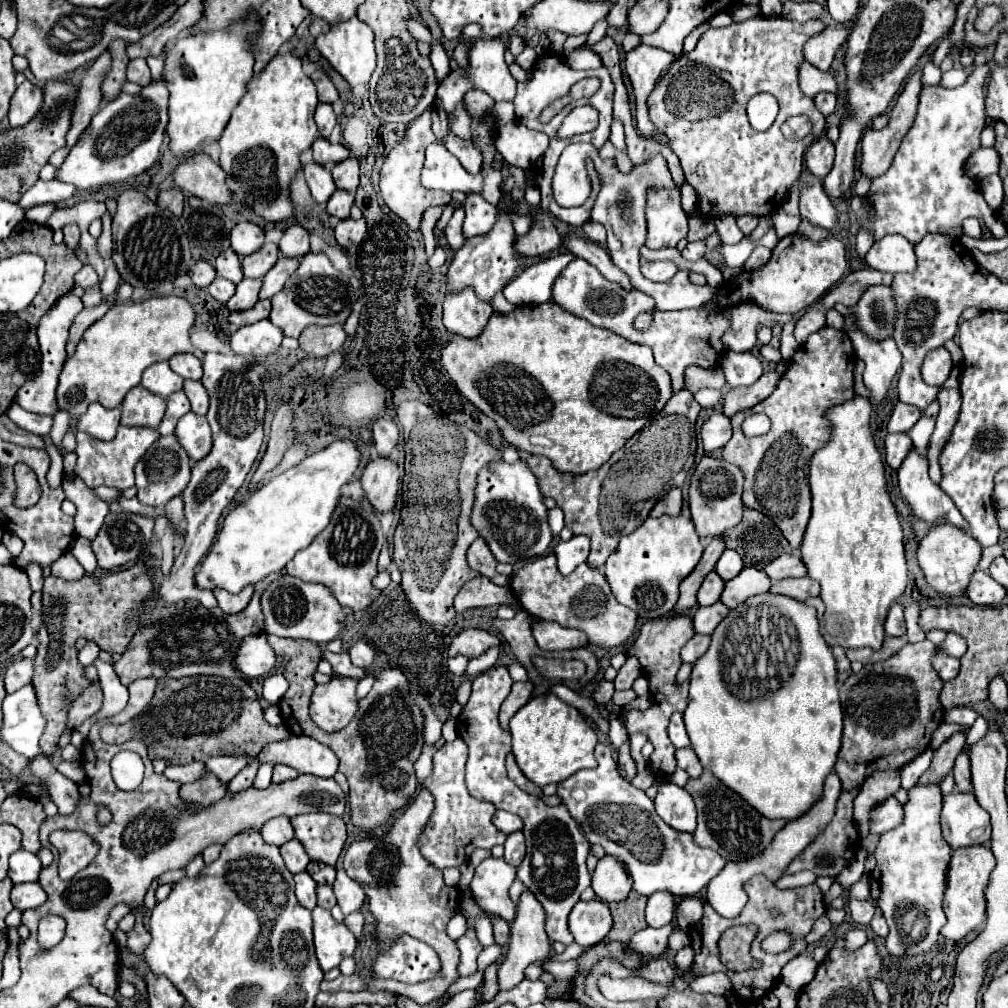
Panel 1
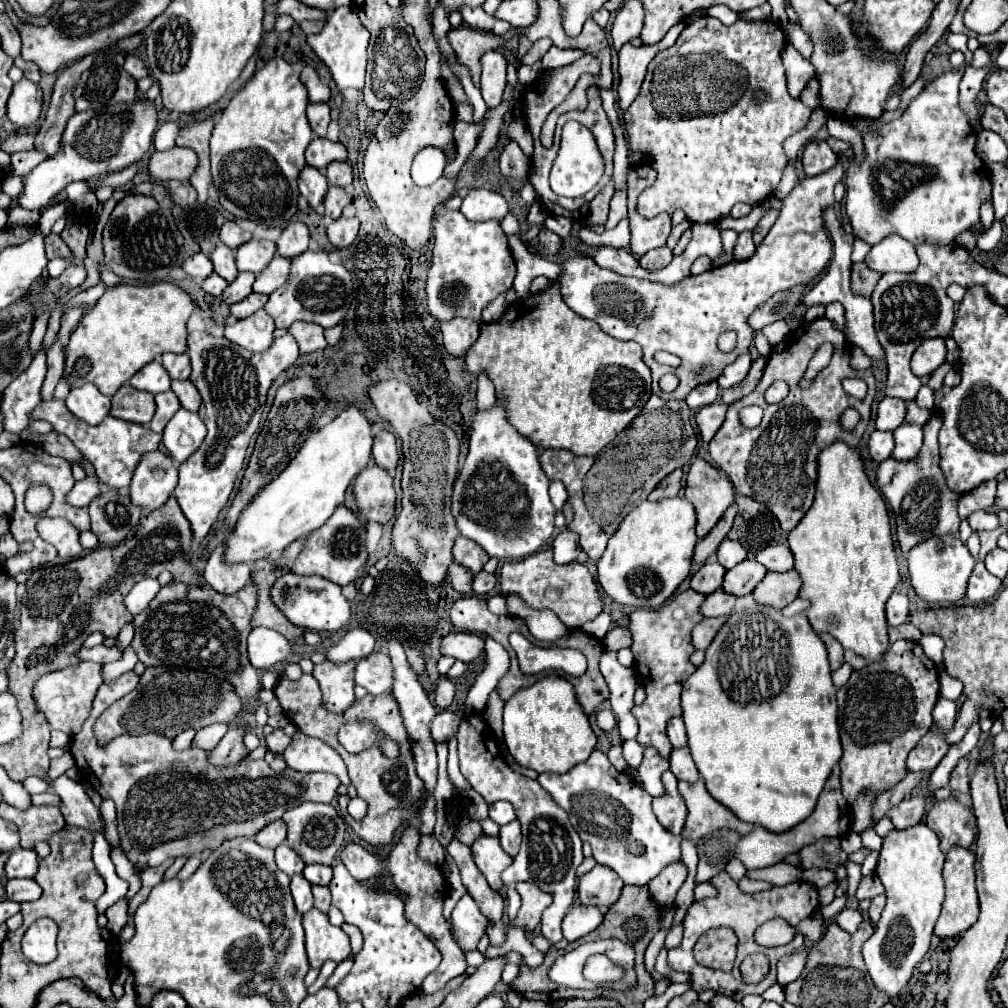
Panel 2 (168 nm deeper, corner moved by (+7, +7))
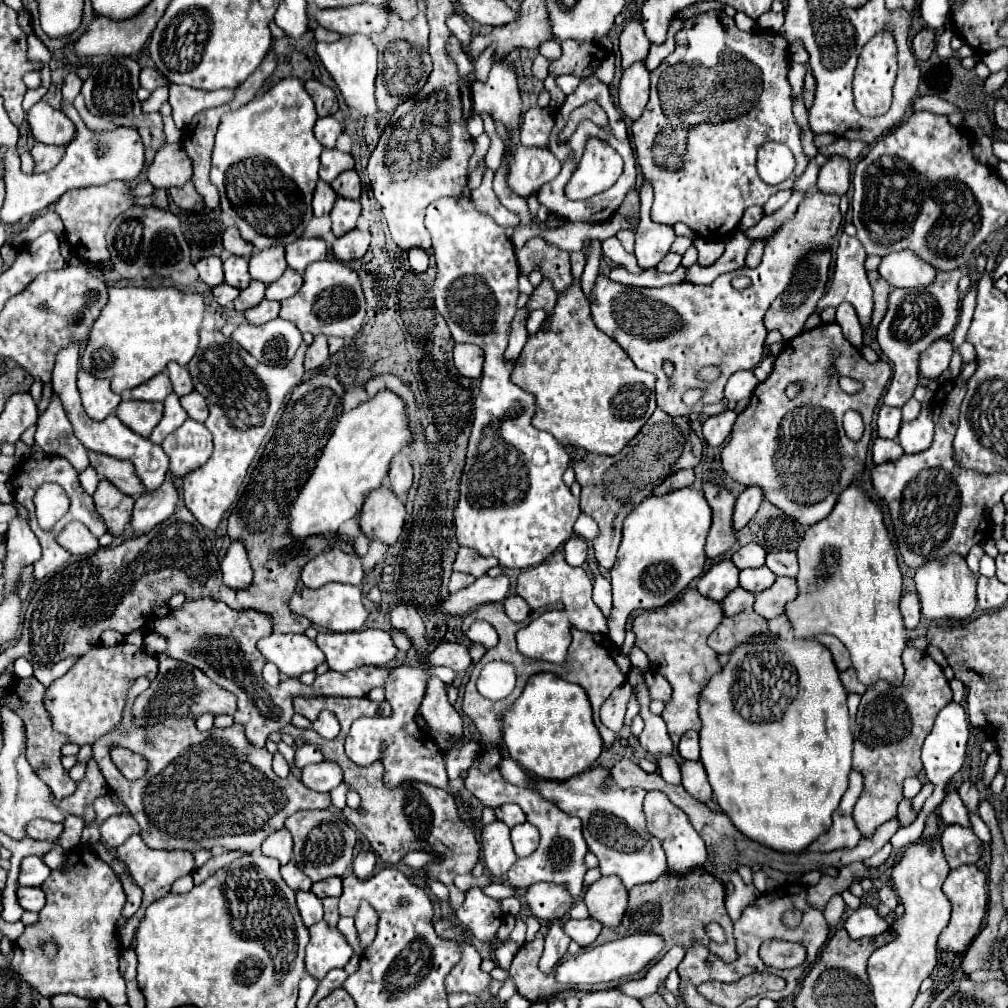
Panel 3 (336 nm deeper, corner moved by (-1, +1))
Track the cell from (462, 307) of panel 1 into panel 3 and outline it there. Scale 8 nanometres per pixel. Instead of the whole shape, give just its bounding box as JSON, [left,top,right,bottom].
[453,343,483,379]

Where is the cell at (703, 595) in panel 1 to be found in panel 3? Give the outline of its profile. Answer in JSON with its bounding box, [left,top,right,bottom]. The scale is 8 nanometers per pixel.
[697,559,739,601]

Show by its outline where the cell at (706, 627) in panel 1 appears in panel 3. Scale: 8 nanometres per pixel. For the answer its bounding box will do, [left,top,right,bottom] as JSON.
[721,587,753,617]

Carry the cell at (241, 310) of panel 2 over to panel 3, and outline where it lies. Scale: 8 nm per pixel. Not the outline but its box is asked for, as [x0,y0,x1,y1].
[243,299,279,325]

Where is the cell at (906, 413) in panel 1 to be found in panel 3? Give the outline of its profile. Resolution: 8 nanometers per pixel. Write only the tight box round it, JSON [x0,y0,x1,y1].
[877,407,901,439]

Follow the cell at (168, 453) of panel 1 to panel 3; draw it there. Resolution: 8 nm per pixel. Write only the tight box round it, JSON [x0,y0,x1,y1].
[131,479,179,535]

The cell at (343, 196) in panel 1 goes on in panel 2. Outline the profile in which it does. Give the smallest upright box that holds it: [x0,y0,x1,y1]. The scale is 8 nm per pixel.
[325,187,351,219]

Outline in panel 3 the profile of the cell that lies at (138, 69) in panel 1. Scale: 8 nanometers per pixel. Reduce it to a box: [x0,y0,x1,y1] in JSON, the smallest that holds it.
[139,67,167,91]

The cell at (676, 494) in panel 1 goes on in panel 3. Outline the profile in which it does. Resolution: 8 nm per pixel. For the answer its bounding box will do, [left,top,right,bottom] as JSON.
[653,469,695,497]

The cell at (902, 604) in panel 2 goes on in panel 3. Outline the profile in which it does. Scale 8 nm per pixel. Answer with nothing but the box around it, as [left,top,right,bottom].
[901,593,921,629]

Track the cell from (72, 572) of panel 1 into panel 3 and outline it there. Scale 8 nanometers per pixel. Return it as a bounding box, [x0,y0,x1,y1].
[57,521,99,555]

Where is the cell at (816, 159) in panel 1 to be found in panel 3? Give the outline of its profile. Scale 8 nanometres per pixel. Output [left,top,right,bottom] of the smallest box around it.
[817,157,851,195]

